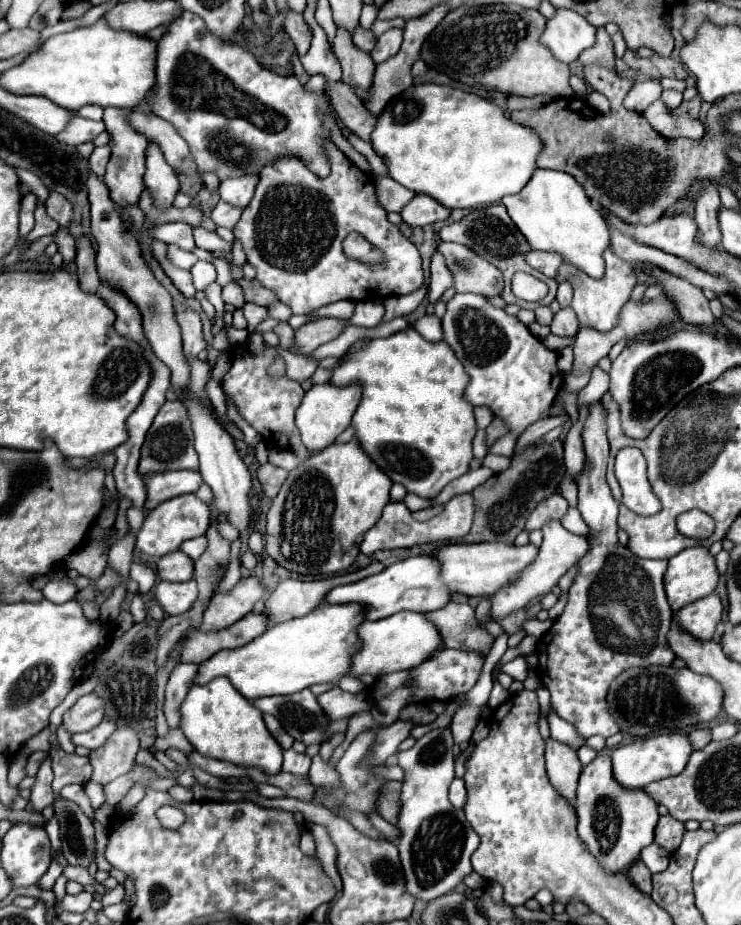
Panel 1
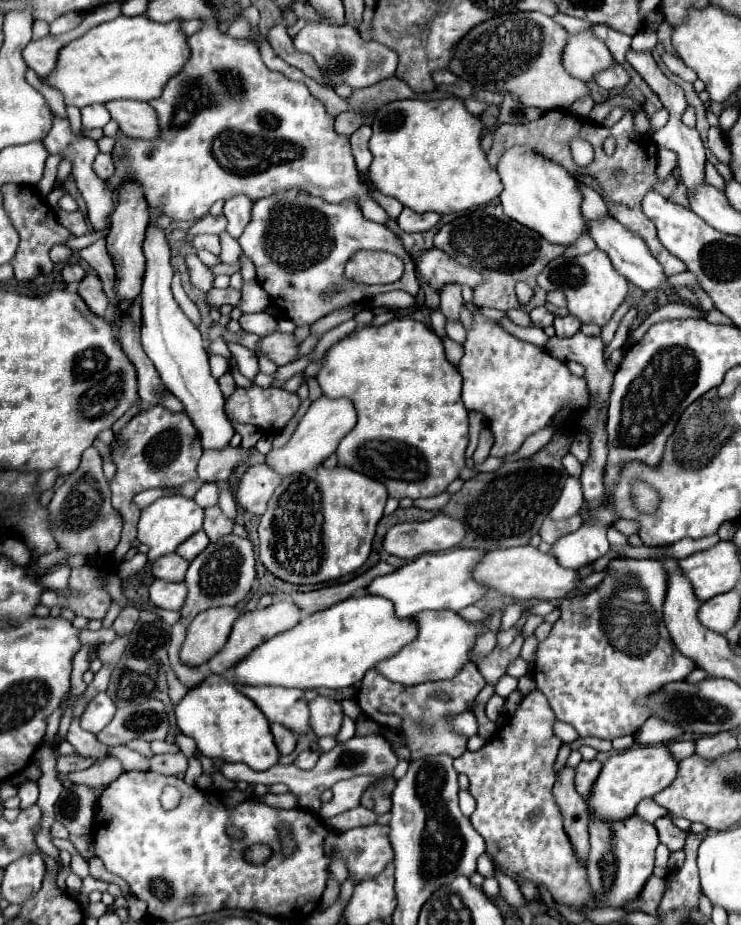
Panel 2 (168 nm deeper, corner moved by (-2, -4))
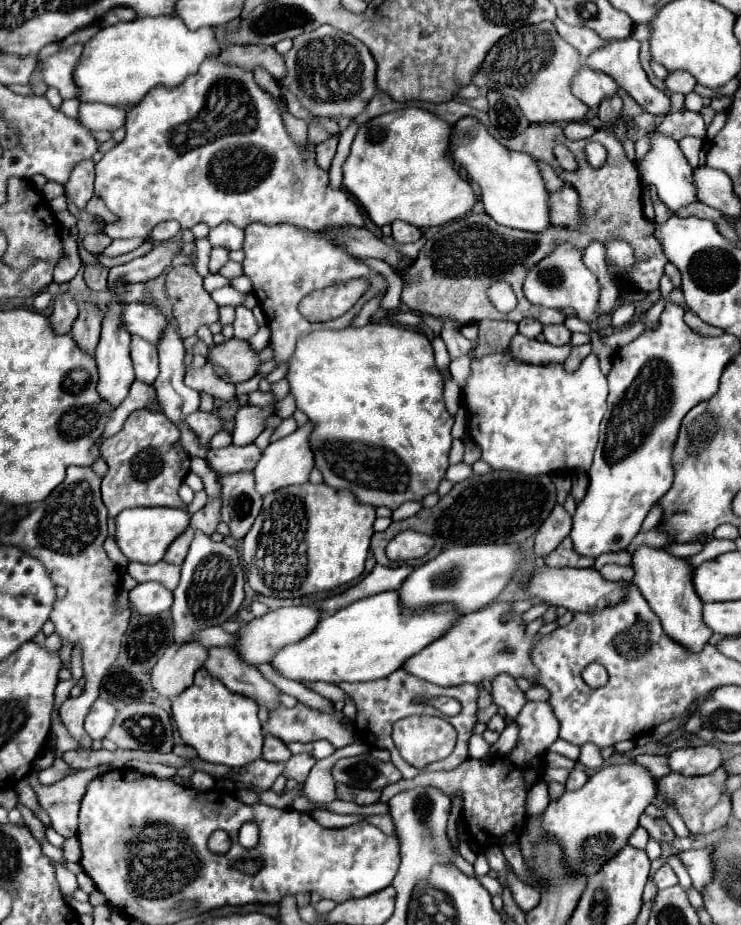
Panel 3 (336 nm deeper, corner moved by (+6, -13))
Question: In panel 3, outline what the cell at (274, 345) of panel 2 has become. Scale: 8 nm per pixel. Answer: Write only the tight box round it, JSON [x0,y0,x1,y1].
[209,338,261,384]

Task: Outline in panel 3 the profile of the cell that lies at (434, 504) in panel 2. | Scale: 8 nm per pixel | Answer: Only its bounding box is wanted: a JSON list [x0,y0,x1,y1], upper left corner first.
[393,502,423,520]

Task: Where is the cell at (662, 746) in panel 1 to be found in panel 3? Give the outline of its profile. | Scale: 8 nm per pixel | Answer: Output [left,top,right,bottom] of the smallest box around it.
[543,762,655,876]

